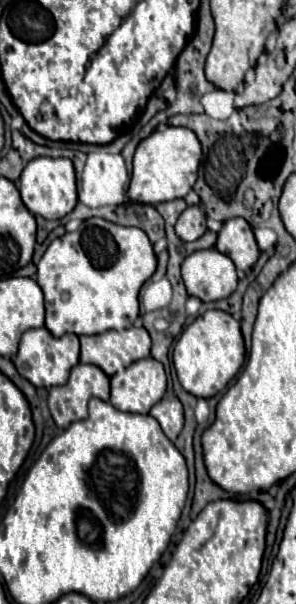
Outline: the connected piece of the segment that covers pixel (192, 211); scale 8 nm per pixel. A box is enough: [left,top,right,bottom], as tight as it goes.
[175,206,207,242]

